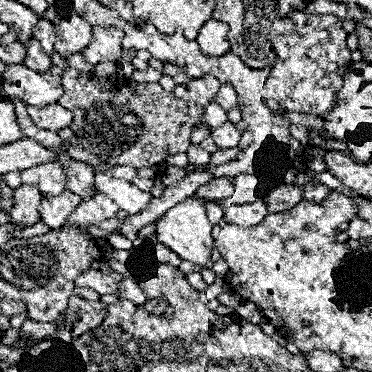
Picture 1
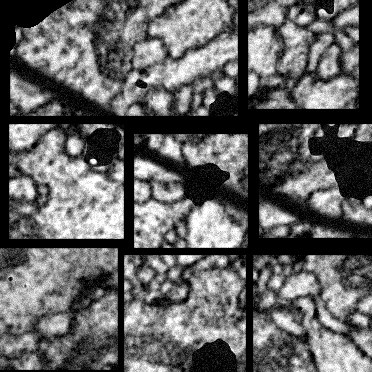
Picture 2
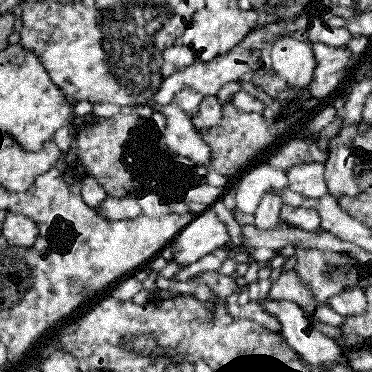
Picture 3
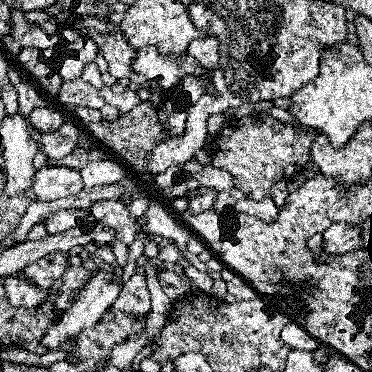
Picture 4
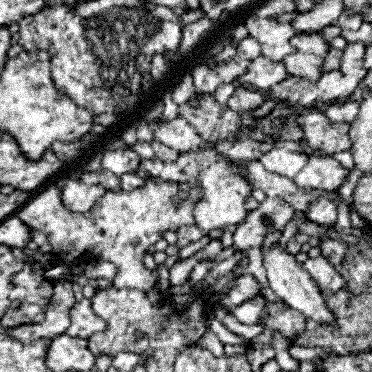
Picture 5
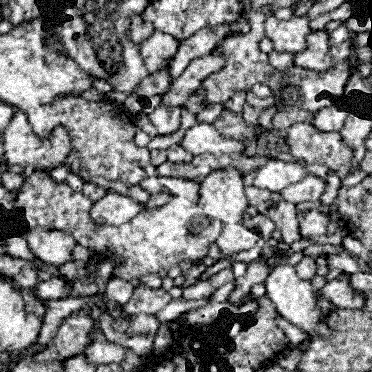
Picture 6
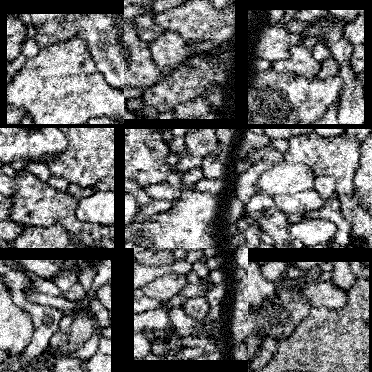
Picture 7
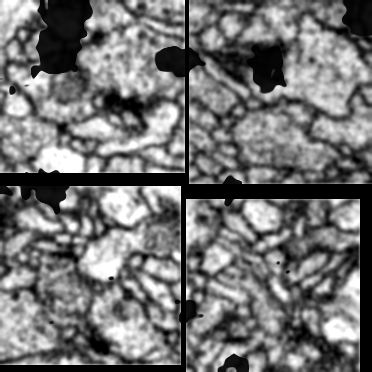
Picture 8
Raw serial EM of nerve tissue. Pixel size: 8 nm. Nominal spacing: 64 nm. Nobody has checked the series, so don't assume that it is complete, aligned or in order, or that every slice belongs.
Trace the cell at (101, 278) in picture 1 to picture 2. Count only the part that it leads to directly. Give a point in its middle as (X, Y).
(298, 285)

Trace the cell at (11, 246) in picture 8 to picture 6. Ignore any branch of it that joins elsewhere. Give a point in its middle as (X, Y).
(364, 281)

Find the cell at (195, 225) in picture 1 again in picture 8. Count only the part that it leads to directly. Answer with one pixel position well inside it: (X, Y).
(120, 200)

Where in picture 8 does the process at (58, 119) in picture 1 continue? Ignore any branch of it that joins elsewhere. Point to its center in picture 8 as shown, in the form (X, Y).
(15, 105)

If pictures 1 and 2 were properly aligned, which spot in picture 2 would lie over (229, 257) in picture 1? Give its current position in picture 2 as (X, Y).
(153, 233)

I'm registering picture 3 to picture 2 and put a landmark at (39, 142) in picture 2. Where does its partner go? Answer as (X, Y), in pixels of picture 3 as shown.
(33, 184)

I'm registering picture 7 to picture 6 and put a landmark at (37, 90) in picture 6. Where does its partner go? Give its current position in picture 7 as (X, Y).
(67, 113)

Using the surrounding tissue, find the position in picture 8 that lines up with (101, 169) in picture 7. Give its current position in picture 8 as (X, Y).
(277, 159)

